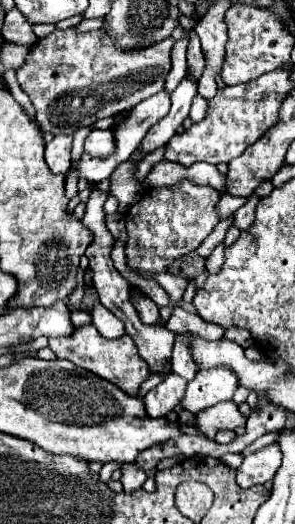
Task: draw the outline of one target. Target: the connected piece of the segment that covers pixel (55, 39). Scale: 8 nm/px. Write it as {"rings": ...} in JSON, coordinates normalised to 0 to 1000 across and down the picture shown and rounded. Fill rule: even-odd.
{"rings":[[[244,53],[183,57],[156,76],[129,76],[81,118],[81,126],[54,137],[68,168],[102,183],[122,206],[122,229],[136,233],[142,252],[176,256],[251,256],[271,240],[305,240],[339,225],[386,221],[386,214],[420,214],[420,206],[454,206],[468,195],[502,183],[542,176],[556,168],[556,153],[576,137],[576,103],[590,92],[590,73],[549,76],[549,84],[522,84],[488,92],[481,99],[400,99],[380,92],[373,76],[339,65],[339,57],[258,65]]]}

